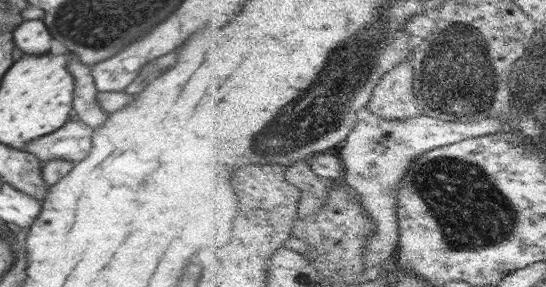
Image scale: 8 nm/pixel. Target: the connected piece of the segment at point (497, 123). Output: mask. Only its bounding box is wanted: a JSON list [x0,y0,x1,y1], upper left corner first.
[341,107,516,267]

